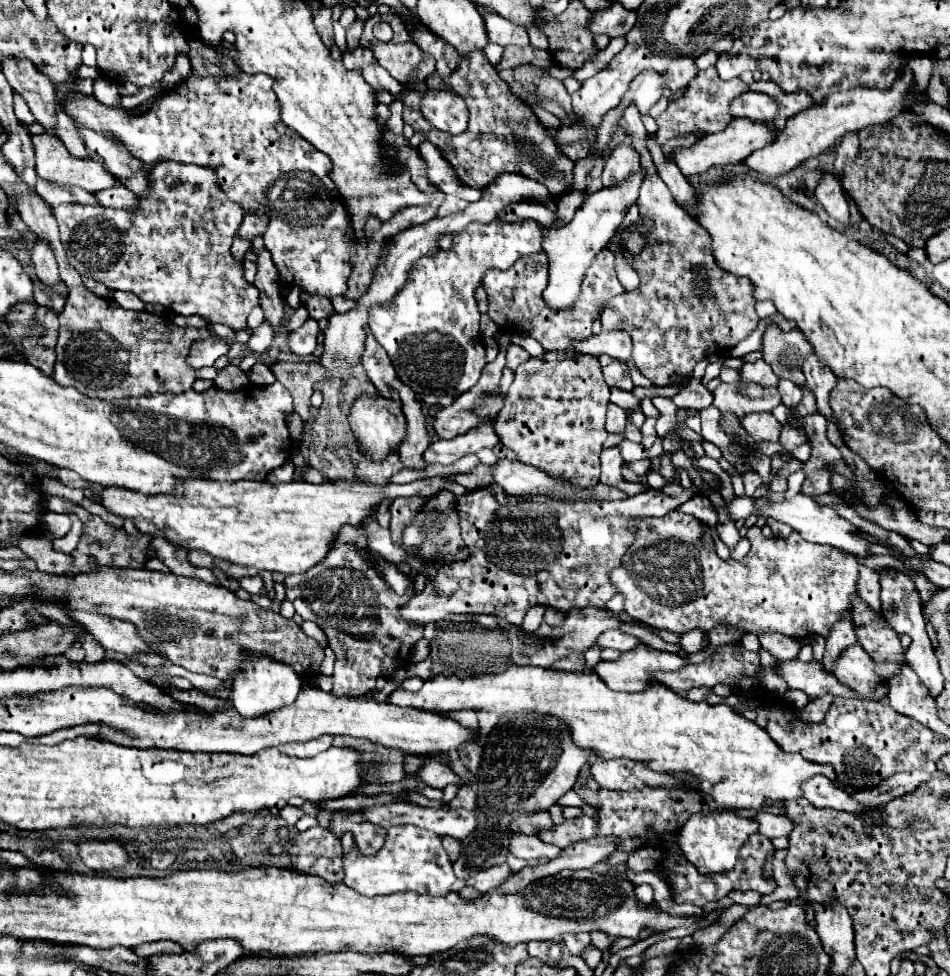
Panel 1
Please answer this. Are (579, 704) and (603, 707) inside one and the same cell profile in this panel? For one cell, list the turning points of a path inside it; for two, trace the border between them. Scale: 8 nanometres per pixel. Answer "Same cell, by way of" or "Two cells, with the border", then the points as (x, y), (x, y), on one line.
Same cell, by way of (591, 704)

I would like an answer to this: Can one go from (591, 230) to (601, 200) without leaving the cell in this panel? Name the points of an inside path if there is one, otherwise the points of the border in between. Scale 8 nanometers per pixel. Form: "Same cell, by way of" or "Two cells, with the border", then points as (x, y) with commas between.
Same cell, by way of (589, 212)

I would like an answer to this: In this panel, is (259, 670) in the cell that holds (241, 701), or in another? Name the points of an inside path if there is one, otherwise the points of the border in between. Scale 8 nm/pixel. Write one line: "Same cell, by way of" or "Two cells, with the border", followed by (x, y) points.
Same cell, by way of (253, 685)

